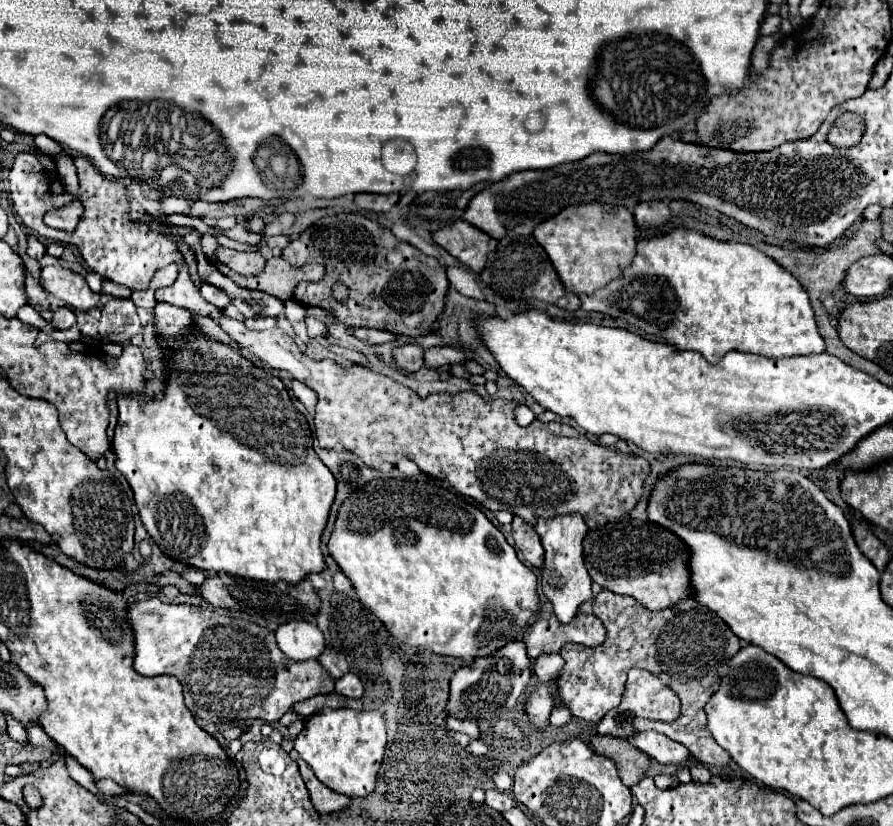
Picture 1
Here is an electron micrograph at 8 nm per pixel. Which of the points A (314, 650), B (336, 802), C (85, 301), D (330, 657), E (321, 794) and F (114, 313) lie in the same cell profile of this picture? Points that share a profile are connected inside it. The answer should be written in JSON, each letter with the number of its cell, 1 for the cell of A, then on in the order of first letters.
{"A":1,"B":2,"C":3,"D":4,"E":2,"F":5}

